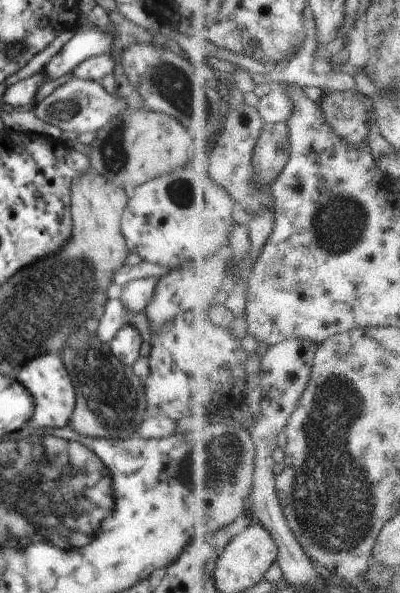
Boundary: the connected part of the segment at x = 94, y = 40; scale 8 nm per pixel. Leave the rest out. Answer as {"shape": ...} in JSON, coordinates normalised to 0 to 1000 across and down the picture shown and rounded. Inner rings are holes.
{"shape":[[[233,44],[228,51],[190,47],[183,64],[105,116],[118,137],[143,135],[173,125],[215,99],[275,89],[288,54],[270,56],[250,47],[248,44]]]}

